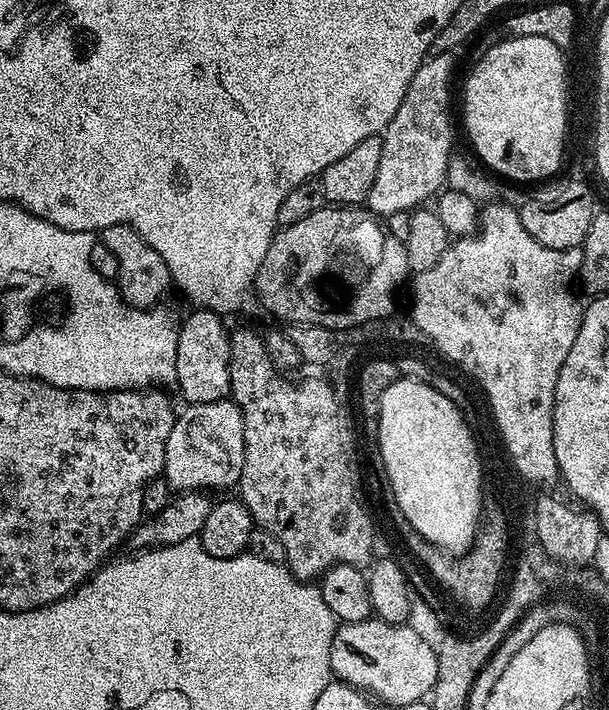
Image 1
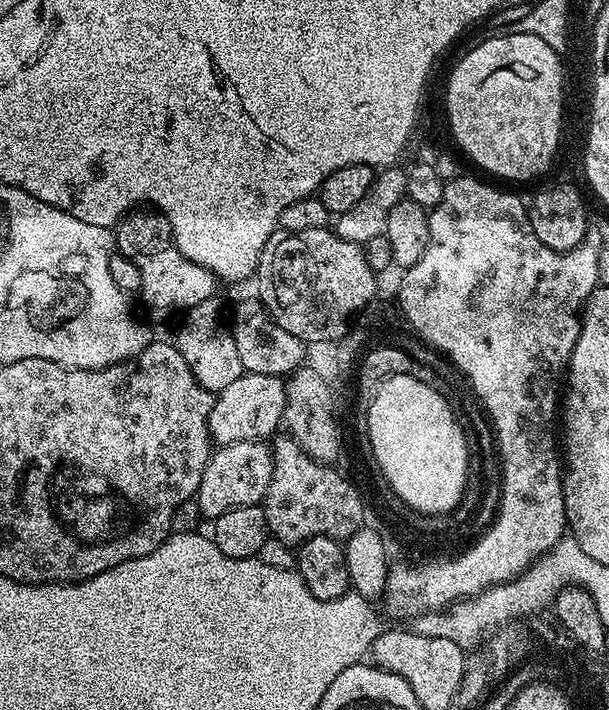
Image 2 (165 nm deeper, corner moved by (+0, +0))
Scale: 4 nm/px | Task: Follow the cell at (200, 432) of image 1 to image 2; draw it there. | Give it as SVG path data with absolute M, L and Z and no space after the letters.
M245 372L235 382L230 382L230 386L226 386L226 390L215 397L208 419L209 436L220 446L268 438L276 427L281 427L284 418L284 385L285 381L281 377L263 376L253 372Z

